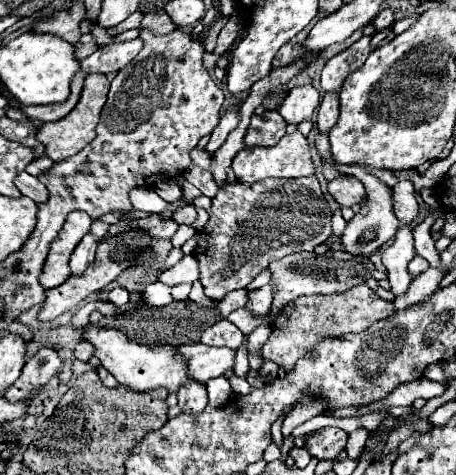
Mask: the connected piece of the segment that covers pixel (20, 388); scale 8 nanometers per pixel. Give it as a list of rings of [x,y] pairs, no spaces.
[[[44,348],[40,350],[32,360],[28,360],[22,368],[20,378],[6,390],[8,402],[18,402],[26,398],[34,398],[42,392],[42,388],[48,384],[48,380],[60,370],[62,360],[58,358],[56,350]]]

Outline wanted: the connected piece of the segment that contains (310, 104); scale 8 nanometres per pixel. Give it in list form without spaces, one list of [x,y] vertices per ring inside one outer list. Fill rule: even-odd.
[[[296,86],[288,92],[280,106],[280,114],[288,124],[300,124],[302,120],[310,118],[320,104],[320,94],[314,86]]]

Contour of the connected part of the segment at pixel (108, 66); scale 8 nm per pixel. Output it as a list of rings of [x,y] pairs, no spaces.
[[[140,38],[122,42],[122,44],[100,46],[94,54],[90,54],[88,58],[84,58],[80,62],[82,72],[86,72],[86,74],[118,72],[118,70],[122,70],[126,64],[130,64],[134,60],[134,56],[140,52],[140,48],[142,48]]]

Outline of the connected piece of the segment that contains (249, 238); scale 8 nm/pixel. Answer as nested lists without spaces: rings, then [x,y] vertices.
[[[316,176],[226,184],[212,200],[210,220],[198,232],[194,250],[200,264],[204,294],[218,302],[228,292],[250,284],[270,260],[302,250],[314,250],[330,238],[330,222],[332,214]]]

